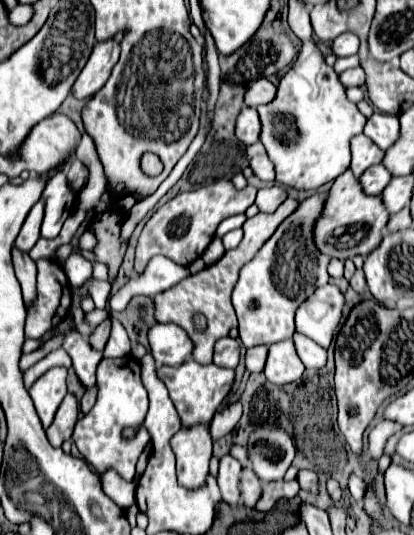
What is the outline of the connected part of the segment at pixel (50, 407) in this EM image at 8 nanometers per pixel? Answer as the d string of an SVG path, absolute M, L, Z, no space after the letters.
M54 367L54 369L46 371L30 387L30 397L36 405L36 411L38 411L38 417L44 425L44 429L48 429L48 425L52 425L56 409L60 407L64 395L66 395L66 369L64 367Z

